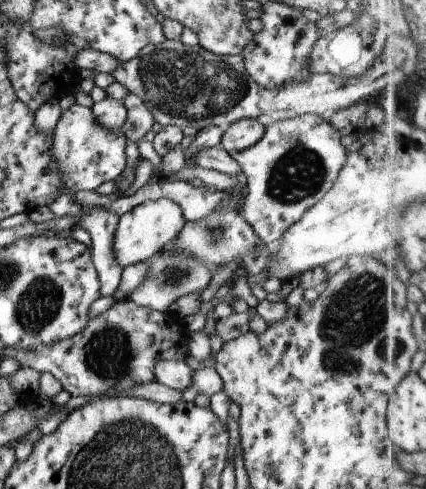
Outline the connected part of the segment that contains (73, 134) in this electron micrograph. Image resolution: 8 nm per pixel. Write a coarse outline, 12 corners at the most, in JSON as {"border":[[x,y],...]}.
{"border":[[90,109],[63,110],[50,158],[58,194],[94,191],[124,170],[127,136]]}

